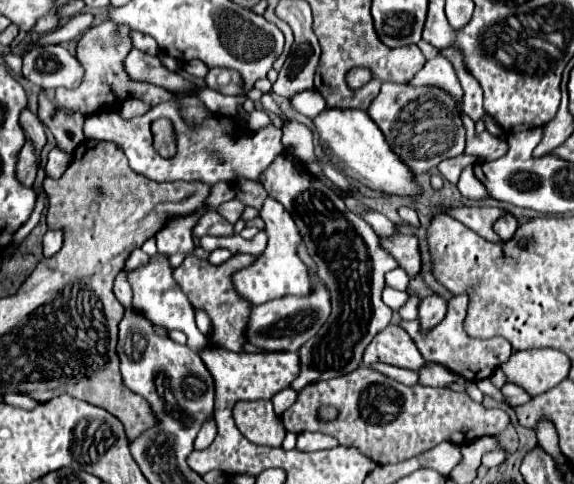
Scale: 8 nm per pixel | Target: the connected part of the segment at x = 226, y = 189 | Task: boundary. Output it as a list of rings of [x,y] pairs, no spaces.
[[[219,181],[213,189],[211,189],[211,195],[207,199],[207,209],[215,209],[217,205],[221,205],[223,201],[229,201],[233,199],[235,193],[233,193],[233,187],[225,181]]]

